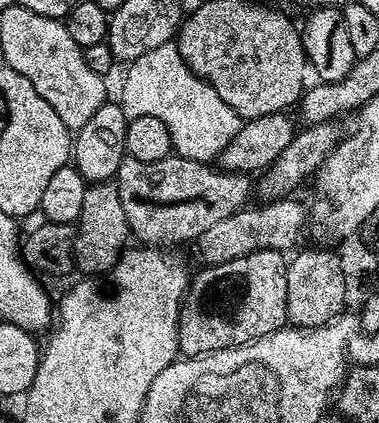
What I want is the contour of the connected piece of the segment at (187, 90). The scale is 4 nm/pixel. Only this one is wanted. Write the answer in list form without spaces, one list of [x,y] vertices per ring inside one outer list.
[[[172,42],[157,46],[157,50],[149,50],[141,54],[141,58],[130,61],[126,65],[127,77],[123,80],[123,97],[121,103],[123,112],[129,118],[133,116],[152,116],[161,118],[165,126],[171,131],[171,147],[178,155],[184,156],[187,160],[201,160],[211,162],[218,157],[220,152],[229,146],[229,142],[235,137],[241,127],[241,118],[181,58],[178,43]]]

